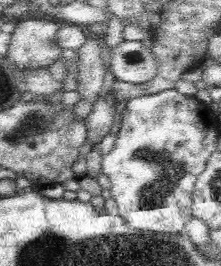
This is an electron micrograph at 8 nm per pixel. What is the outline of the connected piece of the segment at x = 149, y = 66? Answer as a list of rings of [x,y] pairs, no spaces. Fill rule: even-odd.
[[[124,40],[111,52],[111,73],[129,86],[150,82],[157,73],[151,48],[138,40]]]

